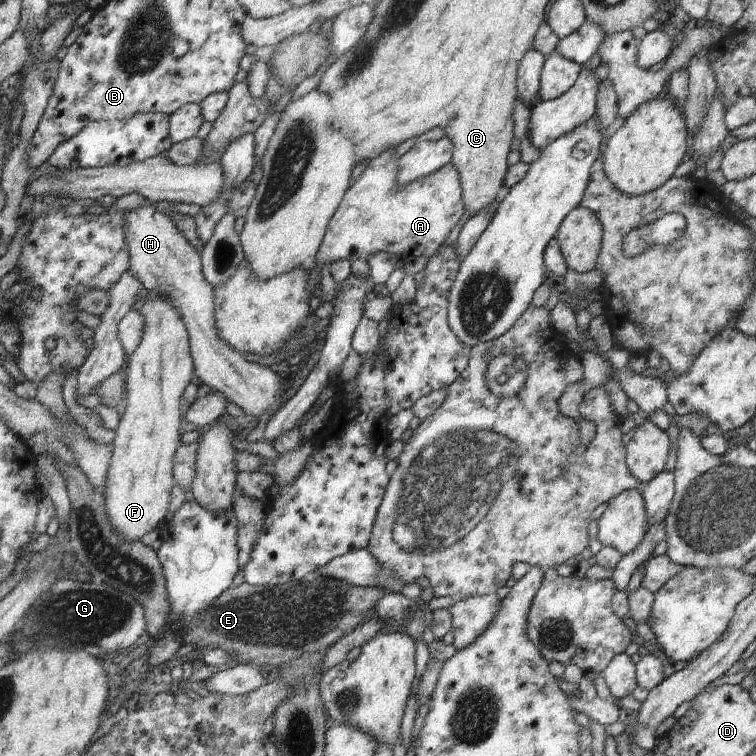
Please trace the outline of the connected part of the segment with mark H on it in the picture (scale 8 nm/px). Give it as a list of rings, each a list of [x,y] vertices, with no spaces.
[[[148,201],[136,211],[124,216],[125,244],[129,257],[129,274],[132,274],[147,291],[164,292],[181,315],[186,326],[195,374],[200,382],[234,402],[246,415],[260,417],[280,409],[284,393],[282,379],[270,367],[246,361],[242,354],[219,338],[214,319],[214,288],[204,279],[200,254],[177,230],[171,216],[154,208]]]

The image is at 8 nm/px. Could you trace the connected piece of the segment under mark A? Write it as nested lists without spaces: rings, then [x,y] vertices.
[[[395,148],[388,149],[370,160],[366,170],[345,193],[317,253],[317,266],[314,271],[306,271],[313,294],[316,281],[320,279],[322,264],[332,264],[338,260],[366,261],[377,253],[394,254],[404,260],[415,260],[421,256],[430,259],[464,218],[465,207],[458,172],[451,163],[432,175],[400,185],[396,179],[399,159],[394,156],[394,152]]]

